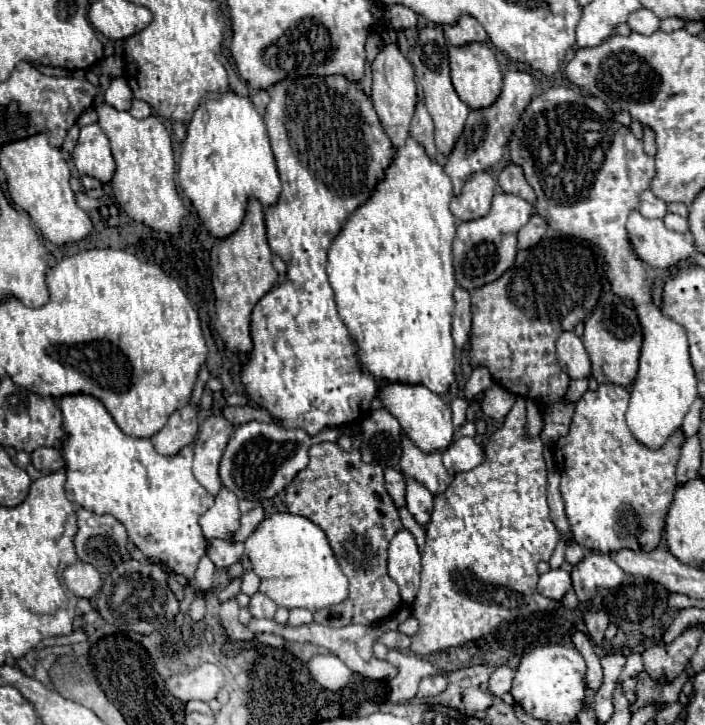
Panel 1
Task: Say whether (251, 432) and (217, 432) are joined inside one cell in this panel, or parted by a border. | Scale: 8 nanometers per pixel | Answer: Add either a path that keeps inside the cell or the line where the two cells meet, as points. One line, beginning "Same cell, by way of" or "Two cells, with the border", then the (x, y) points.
Two cells, with the border (222, 487), (221, 479), (218, 477), (219, 462), (221, 461), (224, 449), (227, 447), (227, 442), (229, 441), (231, 434), (233, 433), (234, 427)

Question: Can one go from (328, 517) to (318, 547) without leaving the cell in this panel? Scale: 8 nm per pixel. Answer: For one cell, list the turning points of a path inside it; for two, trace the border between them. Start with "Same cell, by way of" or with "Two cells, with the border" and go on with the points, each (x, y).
Two cells, with the border (287, 511), (291, 514), (308, 518), (325, 532), (330, 549), (333, 549), (334, 557), (341, 567), (341, 572), (348, 578), (348, 593)

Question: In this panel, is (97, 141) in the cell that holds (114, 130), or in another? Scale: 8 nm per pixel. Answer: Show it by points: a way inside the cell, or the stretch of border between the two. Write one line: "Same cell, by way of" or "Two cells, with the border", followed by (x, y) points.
Two cells, with the border (97, 123), (109, 139), (111, 152), (116, 162), (115, 174), (113, 174), (113, 178), (111, 178), (109, 183)

